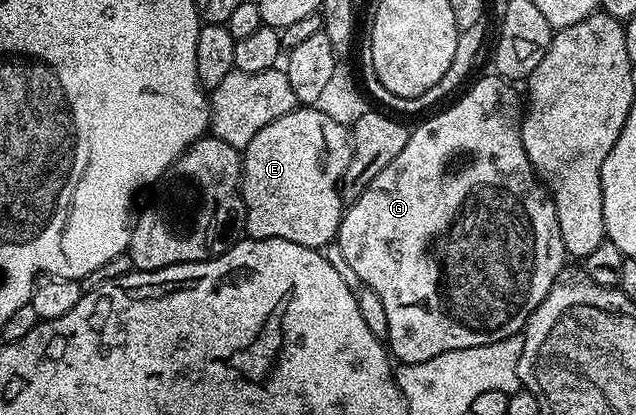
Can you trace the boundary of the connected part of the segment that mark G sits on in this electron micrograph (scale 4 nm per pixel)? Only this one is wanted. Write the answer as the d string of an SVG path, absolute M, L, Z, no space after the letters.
M500 76L481 78L454 106L446 108L442 114L426 120L422 126L413 126L409 132L407 145L354 202L348 203L342 213L341 223L337 229L335 244L339 252L343 252L347 264L359 276L361 286L370 286L383 300L383 309L387 312L388 349L392 357L401 364L419 364L423 360L431 360L443 352L451 352L459 348L475 348L479 344L495 344L512 334L524 331L531 315L539 308L539 304L551 291L552 285L561 270L566 269L567 253L563 236L559 236L559 216L555 212L555 204L540 178L537 177L531 160L523 148L521 139L521 120L523 102L517 99L510 83Z

